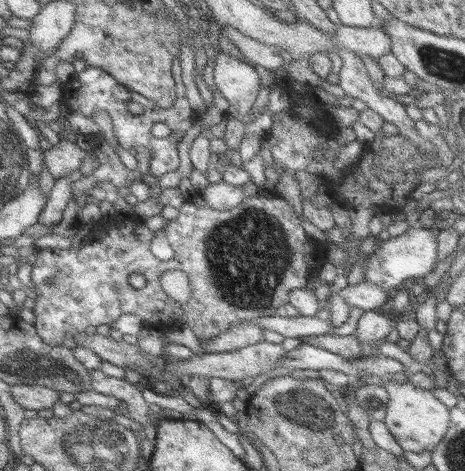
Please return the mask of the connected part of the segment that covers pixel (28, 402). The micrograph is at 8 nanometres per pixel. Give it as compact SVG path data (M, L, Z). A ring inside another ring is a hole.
M9 384L13 400L27 410L45 410L59 400L59 391L37 384Z

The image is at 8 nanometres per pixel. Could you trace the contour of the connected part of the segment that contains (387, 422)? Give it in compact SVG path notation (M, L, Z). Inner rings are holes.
M383 379L382 387L386 390L388 401L386 404L384 417L380 420L396 440L396 443L405 452L421 452L422 450L430 451L442 439L448 425L448 408L439 402L433 395L431 390L423 390L408 380L400 383L387 381Z

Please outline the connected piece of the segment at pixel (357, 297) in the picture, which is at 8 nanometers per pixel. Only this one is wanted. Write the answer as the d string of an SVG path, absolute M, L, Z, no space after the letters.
M363 281L342 288L338 295L350 308L355 307L362 311L378 311L379 308L384 308L383 304L388 297L386 290Z

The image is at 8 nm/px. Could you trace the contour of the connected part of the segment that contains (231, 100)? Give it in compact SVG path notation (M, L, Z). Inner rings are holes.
M221 51L217 53L217 58L213 61L215 62L212 76L214 86L217 87L221 96L230 104L231 110L236 111L241 116L247 116L260 88L257 72L251 65L247 65L243 61L239 61Z

